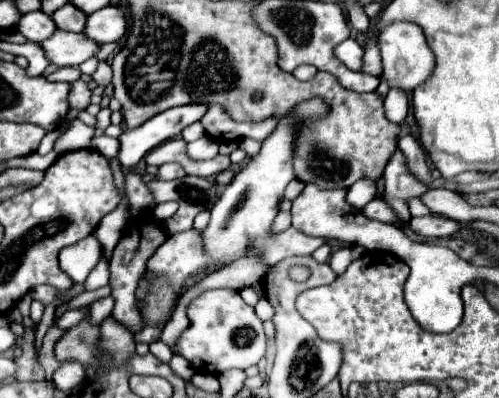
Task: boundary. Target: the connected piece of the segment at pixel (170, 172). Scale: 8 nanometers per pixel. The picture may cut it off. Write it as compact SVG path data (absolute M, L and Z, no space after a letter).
M168 163L168 165L162 165L158 167L158 173L156 173L156 179L160 181L170 181L170 179L178 179L178 177L184 177L184 169L178 165L178 163Z

